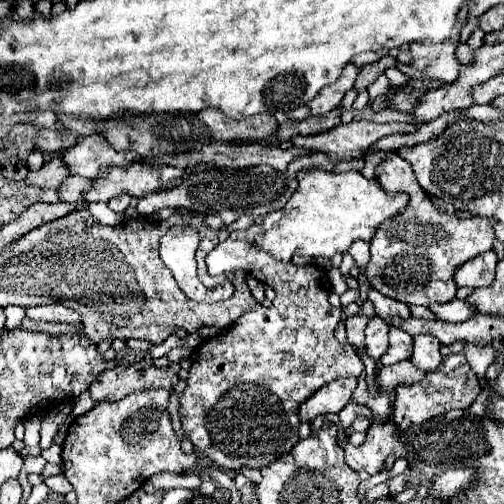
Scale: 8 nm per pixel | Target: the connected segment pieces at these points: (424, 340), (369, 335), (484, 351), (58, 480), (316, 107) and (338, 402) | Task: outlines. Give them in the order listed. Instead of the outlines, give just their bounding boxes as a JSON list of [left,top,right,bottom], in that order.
[[410,334,442,372],[366,316,388,360],[464,344,494,378],[44,472,72,494],[310,76,346,114],[298,378,356,422]]

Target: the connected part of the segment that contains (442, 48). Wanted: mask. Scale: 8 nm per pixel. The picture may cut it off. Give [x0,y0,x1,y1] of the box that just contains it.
[410,6,468,82]

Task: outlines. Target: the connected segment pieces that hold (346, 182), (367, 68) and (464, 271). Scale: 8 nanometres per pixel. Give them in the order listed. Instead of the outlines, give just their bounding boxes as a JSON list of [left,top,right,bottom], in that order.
[[254,170,408,262],[354,56,396,92],[454,250,498,288]]

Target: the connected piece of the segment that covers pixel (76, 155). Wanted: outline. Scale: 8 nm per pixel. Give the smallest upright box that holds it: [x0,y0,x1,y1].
[60,136,136,178]

